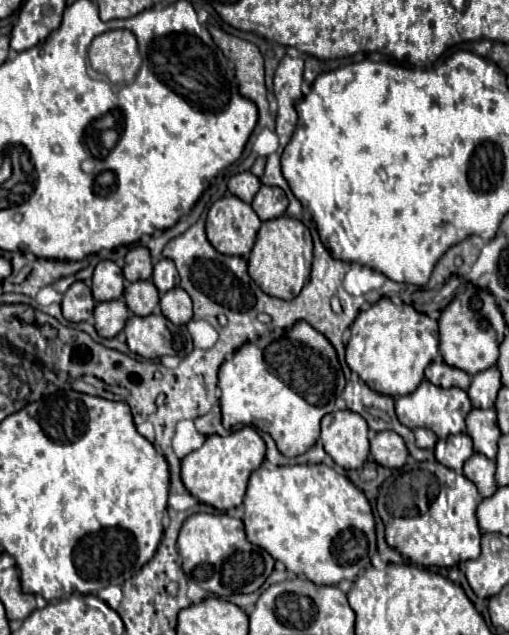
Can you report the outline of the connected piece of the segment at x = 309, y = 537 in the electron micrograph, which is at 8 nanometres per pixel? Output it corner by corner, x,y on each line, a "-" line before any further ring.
305,463
305,465
285,465
285,467
275,467
275,469
267,469
267,467
259,467
257,471
251,473
251,479
249,479
249,487
247,487
247,493
245,493
245,517
243,517
243,523
245,523
245,533
249,537
251,543
263,547
267,553
271,553
273,559
285,563
287,571
295,573
295,575
305,575
309,581
313,581
315,585
337,585
339,581
347,579
347,581
353,581
361,569
369,567
371,565
371,557
375,555
377,551
377,535
375,535
375,517
373,517
373,511
371,511
371,505
365,497
365,493
351,483
349,477
345,475
339,475
333,467
325,465
325,463

